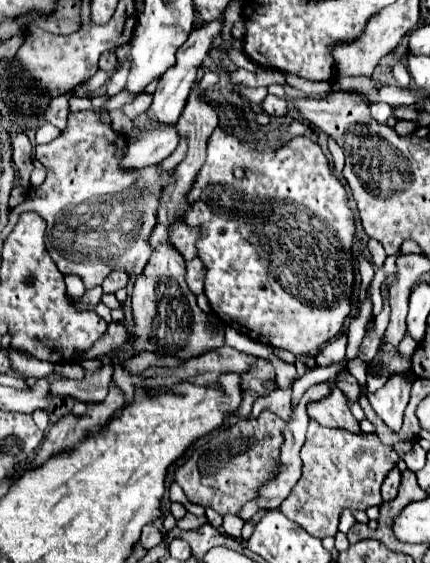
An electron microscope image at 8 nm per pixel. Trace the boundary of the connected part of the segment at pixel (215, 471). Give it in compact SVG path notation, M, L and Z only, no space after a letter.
M265 410L253 420L241 420L235 426L231 426L227 430L221 430L205 446L193 450L191 456L177 468L177 472L175 472L177 484L183 488L185 496L193 504L209 506L209 508L217 510L221 516L223 514L237 514L245 502L255 498L257 488L269 480L273 468L279 464L279 446L283 444L283 436L281 436L283 426L285 426L285 422L279 416Z

